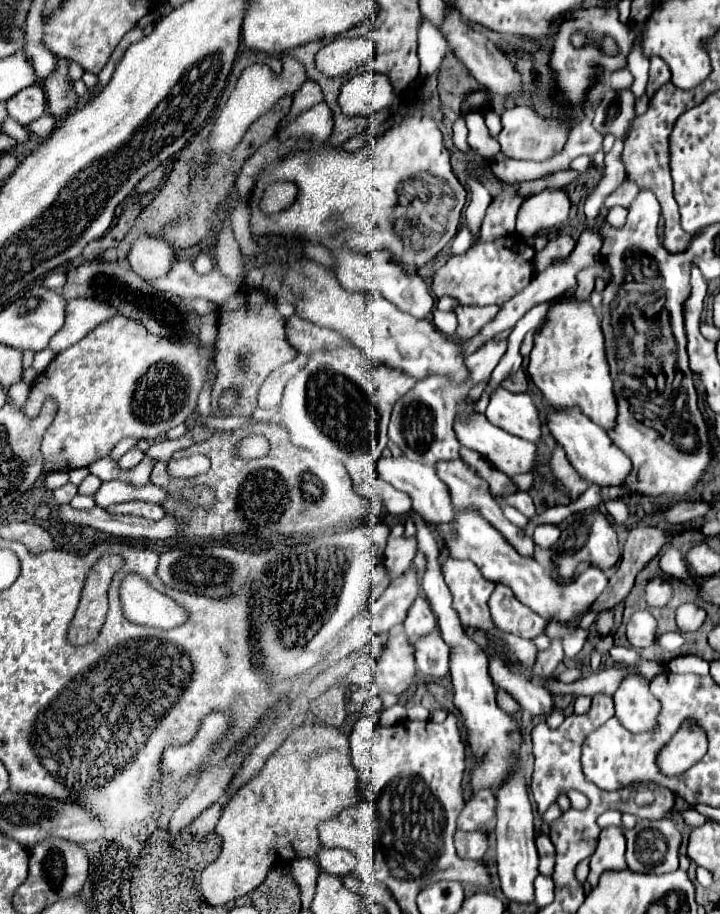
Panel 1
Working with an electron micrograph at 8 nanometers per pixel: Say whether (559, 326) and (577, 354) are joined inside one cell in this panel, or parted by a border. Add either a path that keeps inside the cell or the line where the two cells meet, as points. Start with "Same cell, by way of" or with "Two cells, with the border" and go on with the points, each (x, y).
Same cell, by way of (571, 362)

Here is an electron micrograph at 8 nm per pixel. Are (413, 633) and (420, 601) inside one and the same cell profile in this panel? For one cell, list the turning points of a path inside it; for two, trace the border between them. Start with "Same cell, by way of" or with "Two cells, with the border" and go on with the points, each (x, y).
Same cell, by way of (414, 617)

